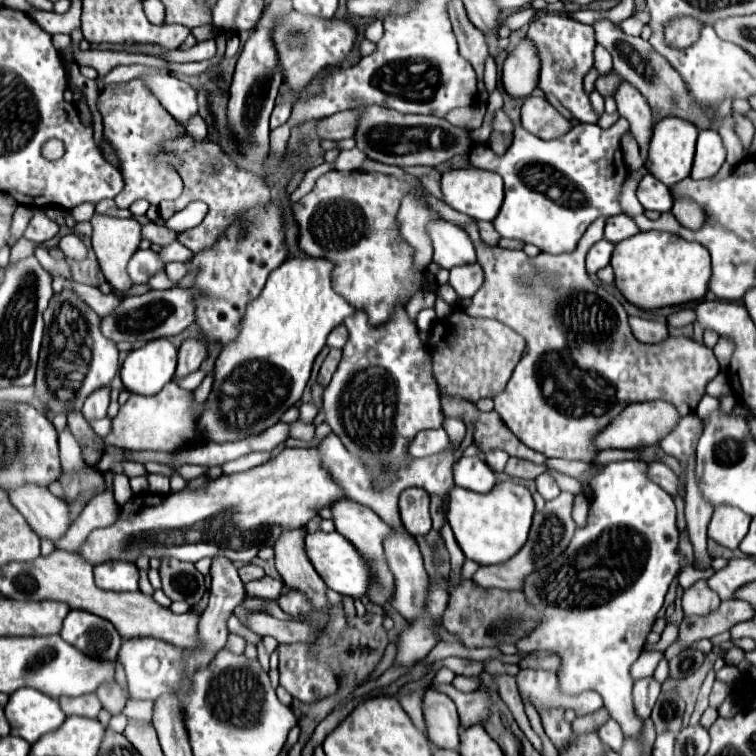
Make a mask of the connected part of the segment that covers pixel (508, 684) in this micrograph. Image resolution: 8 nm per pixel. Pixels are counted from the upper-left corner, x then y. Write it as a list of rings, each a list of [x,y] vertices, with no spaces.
[[[499,675],[499,677],[495,677],[495,681],[499,685],[499,695],[505,701],[505,705],[511,709],[515,721],[519,723],[519,727],[523,729],[523,733],[527,735],[527,739],[533,743],[533,747],[543,755],[543,743],[541,743],[539,735],[531,729],[531,725],[527,721],[527,715],[523,711],[523,703],[521,703],[521,697],[519,697],[519,689],[517,689],[515,677],[511,677],[511,675]]]

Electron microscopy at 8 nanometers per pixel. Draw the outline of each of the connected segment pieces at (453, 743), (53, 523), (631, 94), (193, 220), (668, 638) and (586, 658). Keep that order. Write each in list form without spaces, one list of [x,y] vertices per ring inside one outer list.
[[[427,689],[423,693],[421,709],[427,723],[429,741],[441,749],[457,749],[459,747],[459,715],[453,701],[435,689]]]
[[[23,485],[9,493],[9,499],[41,539],[57,543],[67,533],[71,523],[69,505],[55,497],[49,489]]]
[[[621,81],[621,89],[615,93],[615,101],[619,115],[629,121],[629,131],[639,143],[641,157],[647,161],[647,149],[653,129],[653,113],[649,109],[649,103],[637,93],[637,89],[631,89],[627,81]]]
[[[191,203],[183,211],[175,213],[171,219],[167,219],[165,225],[169,229],[181,233],[181,231],[187,231],[187,229],[193,229],[195,225],[199,225],[205,215],[207,215],[207,205],[205,203]]]
[[[669,623],[669,625],[665,627],[665,631],[663,631],[661,641],[659,641],[657,645],[647,645],[645,649],[657,649],[657,651],[663,651],[665,647],[669,647],[669,645],[675,641],[675,637],[677,637],[677,625],[675,625],[675,623]]]
[[[611,463],[601,473],[597,473],[589,485],[595,491],[595,501],[587,525],[575,531],[573,541],[557,561],[529,575],[525,581],[525,597],[541,609],[541,623],[533,633],[529,633],[529,637],[517,643],[517,649],[525,653],[531,653],[535,649],[555,651],[555,655],[559,655],[563,661],[559,669],[561,689],[565,693],[581,693],[587,689],[597,691],[603,697],[605,709],[609,711],[611,719],[621,725],[625,739],[641,741],[643,719],[635,713],[633,707],[633,679],[629,669],[643,651],[645,635],[651,631],[651,625],[655,623],[657,613],[663,607],[667,587],[687,565],[687,557],[679,551],[675,503],[669,493],[665,493],[647,477],[647,463]]]

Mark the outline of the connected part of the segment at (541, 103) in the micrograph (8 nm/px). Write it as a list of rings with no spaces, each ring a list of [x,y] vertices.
[[[545,97],[525,99],[521,107],[521,123],[539,139],[555,139],[571,129],[571,123]]]

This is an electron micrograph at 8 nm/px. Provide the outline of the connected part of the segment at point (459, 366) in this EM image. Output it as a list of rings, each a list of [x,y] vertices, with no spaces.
[[[455,307],[447,317],[437,319],[427,341],[431,369],[439,393],[461,397],[469,403],[499,395],[505,389],[517,361],[521,359],[523,349],[525,339],[519,333],[495,319],[469,317],[461,307]]]

